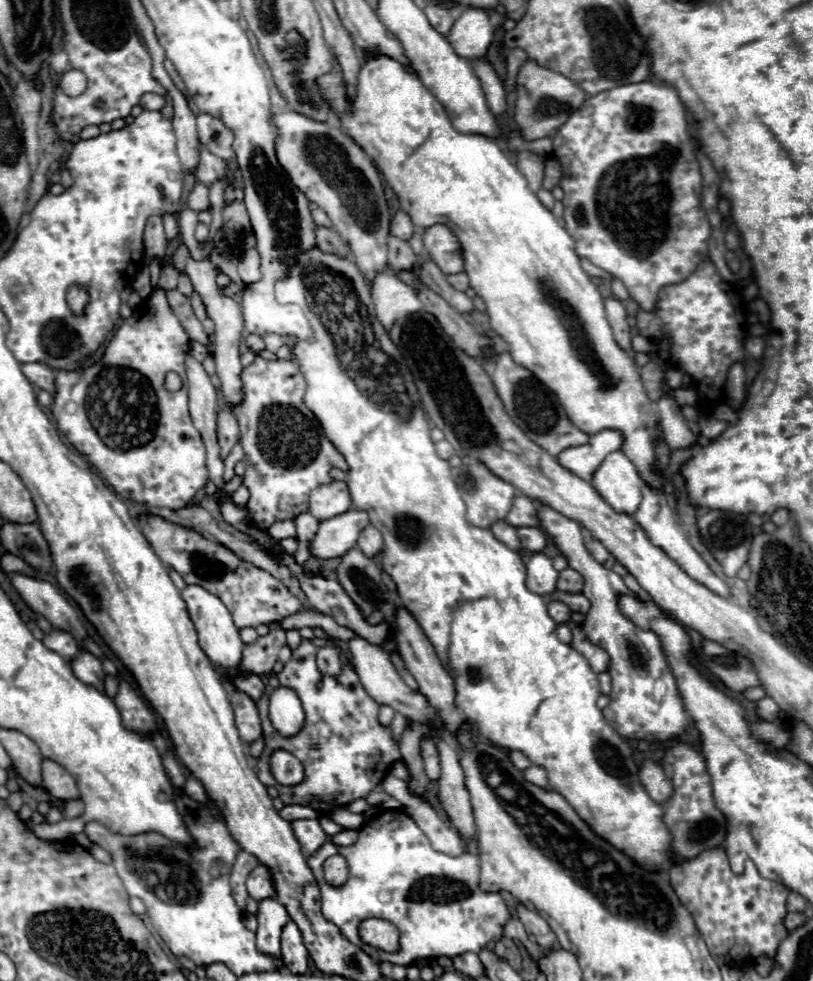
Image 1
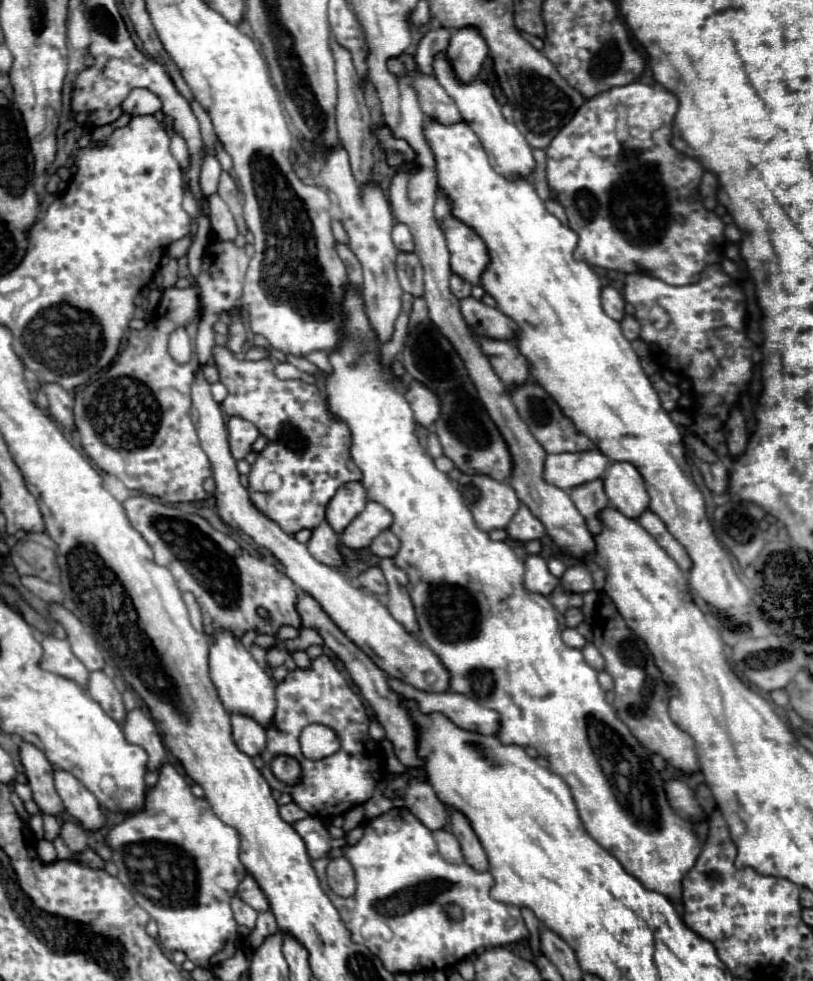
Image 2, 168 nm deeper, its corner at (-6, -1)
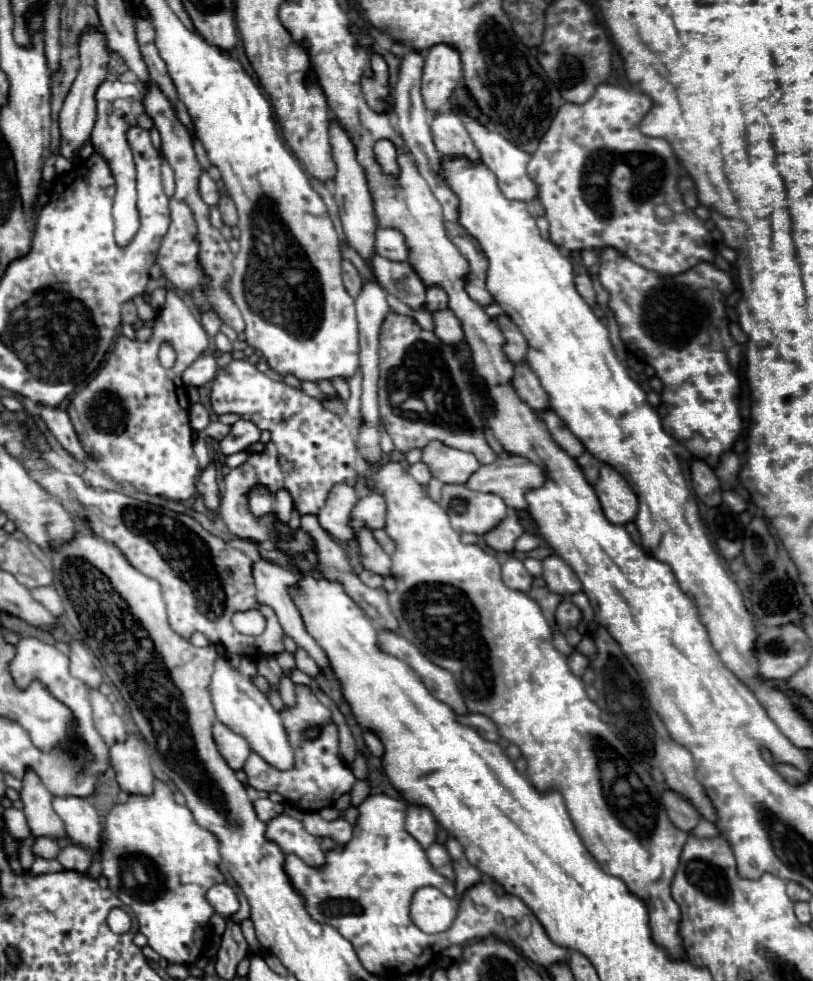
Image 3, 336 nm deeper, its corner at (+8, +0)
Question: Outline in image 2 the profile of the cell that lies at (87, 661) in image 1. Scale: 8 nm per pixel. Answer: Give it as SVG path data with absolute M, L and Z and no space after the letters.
M102 670L90 674L88 694L92 700L96 700L102 706L102 710L106 710L106 714L110 718L114 718L120 726L124 724L126 708L122 704L122 694L116 690L114 682Z

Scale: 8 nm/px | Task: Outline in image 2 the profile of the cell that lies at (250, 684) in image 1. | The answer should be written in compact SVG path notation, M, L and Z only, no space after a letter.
M214 634L216 642L210 648L210 678L216 686L218 698L230 714L242 714L254 718L262 728L272 726L274 712L276 712L276 698L274 688L276 682L268 674L266 668L260 668L252 654L240 644L234 634Z

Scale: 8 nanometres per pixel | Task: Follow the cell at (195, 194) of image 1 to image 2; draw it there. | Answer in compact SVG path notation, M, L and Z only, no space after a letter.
M218 194L210 196L210 214L208 214L208 218L210 218L212 230L216 232L216 236L220 240L234 240L236 238L238 228L236 228L236 222L232 218L232 212Z

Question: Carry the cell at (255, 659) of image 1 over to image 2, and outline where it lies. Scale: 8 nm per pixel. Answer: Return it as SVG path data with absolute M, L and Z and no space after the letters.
M270 648L270 650L268 650L268 656L266 656L266 660L268 660L268 666L270 666L270 668L282 666L286 656L288 656L288 654L286 654L284 650L276 650L276 648Z

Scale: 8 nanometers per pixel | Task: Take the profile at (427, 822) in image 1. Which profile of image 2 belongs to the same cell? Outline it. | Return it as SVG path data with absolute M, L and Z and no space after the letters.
M436 830L434 832L434 840L438 844L438 852L442 854L442 858L446 862L452 862L452 864L462 864L464 856L462 856L462 850L460 850L460 844L458 840L446 832L446 830Z

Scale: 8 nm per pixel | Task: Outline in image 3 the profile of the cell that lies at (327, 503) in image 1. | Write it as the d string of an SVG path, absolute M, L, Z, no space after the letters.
M334 485L324 507L316 515L320 525L338 541L350 541L354 537L354 531L348 525L350 511L354 503L358 501L354 487L350 485Z

